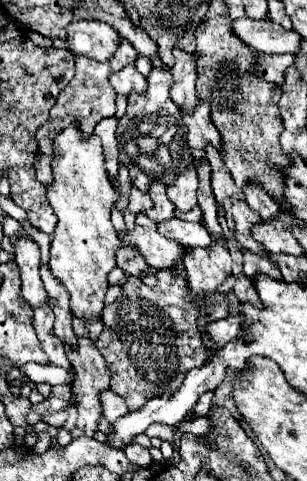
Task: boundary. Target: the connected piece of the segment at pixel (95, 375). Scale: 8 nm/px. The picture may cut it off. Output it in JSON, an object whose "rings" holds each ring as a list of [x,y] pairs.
{"rings":[[[87,338],[79,340],[77,350],[73,350],[69,346],[65,346],[65,348],[67,348],[69,362],[77,370],[77,376],[73,380],[73,394],[77,398],[75,408],[77,408],[79,418],[77,418],[75,428],[71,430],[71,436],[73,438],[77,438],[77,436],[93,436],[97,432],[99,418],[103,416],[103,410],[101,410],[101,392],[105,392],[109,388],[109,370],[107,370],[107,364],[105,364],[103,356],[97,352],[97,348]]]}

